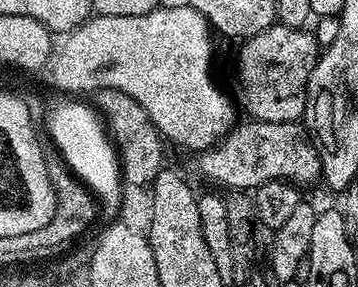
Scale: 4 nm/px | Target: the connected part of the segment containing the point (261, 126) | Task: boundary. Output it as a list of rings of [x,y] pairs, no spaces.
[[[245,121],[246,123],[239,122],[228,132],[225,137],[215,145],[210,147],[206,151],[197,152],[196,158],[198,159],[194,163],[194,167],[207,179],[210,183],[215,183],[218,187],[226,187],[225,189],[233,189],[236,191],[249,192],[251,189],[264,185],[268,181],[273,179],[280,179],[283,183],[293,183],[295,185],[303,185],[302,183],[318,183],[322,178],[322,162],[318,156],[318,151],[314,147],[311,136],[308,134],[307,128],[303,126],[301,122],[297,123],[259,123],[257,121]]]

